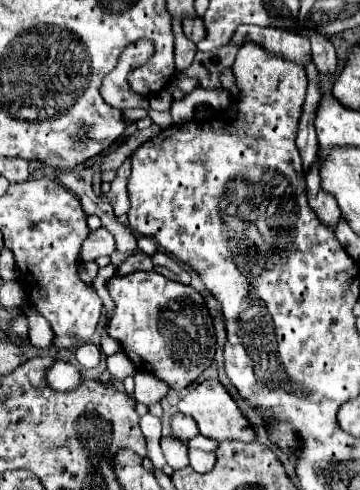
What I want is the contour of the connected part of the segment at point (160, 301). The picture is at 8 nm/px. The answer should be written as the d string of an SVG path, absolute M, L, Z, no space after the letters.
M156 271L114 275L106 283L106 289L116 303L108 335L120 341L138 371L152 373L166 381L170 389L182 391L210 367L216 351L216 335L206 301L196 289L170 281Z

